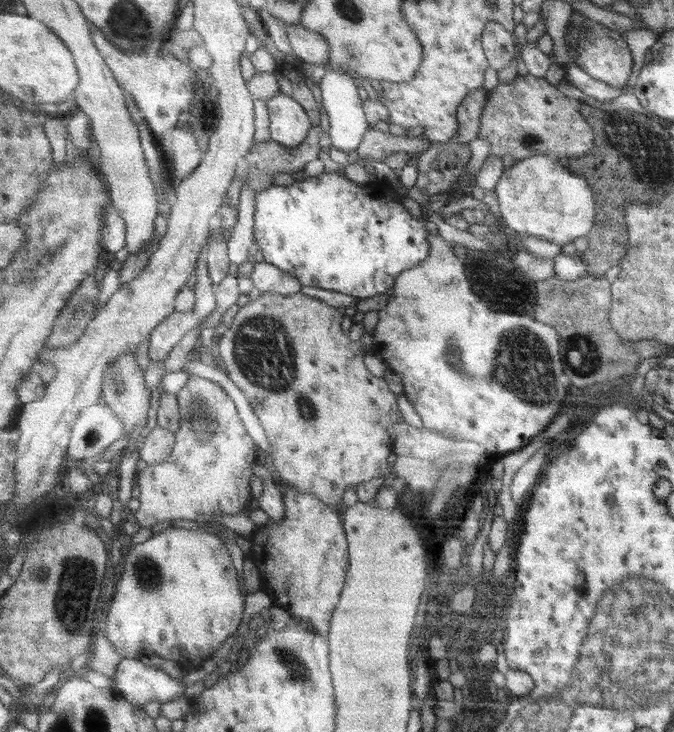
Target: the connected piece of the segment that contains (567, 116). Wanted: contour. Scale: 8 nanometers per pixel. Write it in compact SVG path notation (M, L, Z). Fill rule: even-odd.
M518 75L509 83L500 83L498 87L488 91L487 101L480 118L480 136L489 142L489 156L502 157L505 154L514 156L516 160L527 159L529 156L542 155L556 158L582 158L594 146L592 127L580 115L576 102L566 97L556 86L548 83L544 77Z

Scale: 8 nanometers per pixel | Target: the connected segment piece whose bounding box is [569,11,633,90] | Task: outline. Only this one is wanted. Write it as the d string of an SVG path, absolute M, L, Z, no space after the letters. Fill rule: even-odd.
M574 11L569 22L576 24L576 27L590 27L592 33L594 33L592 40L577 44L575 64L596 80L600 80L610 86L623 90L626 82L628 82L628 78L630 78L630 74L632 74L633 62L632 56L630 55L630 48L626 40L624 40L622 33L609 30L602 23L596 22L578 11Z

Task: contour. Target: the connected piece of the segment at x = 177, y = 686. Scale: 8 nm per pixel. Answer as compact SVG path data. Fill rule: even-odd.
M130 657L122 659L112 680L114 683L111 688L116 694L142 707L154 701L168 704L184 695L188 687L182 678L172 678L160 666L147 666Z

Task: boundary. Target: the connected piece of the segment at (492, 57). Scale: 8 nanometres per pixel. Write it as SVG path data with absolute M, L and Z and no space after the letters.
M494 21L487 23L487 28L483 32L482 44L490 66L496 71L506 68L512 58L518 54L513 34Z

